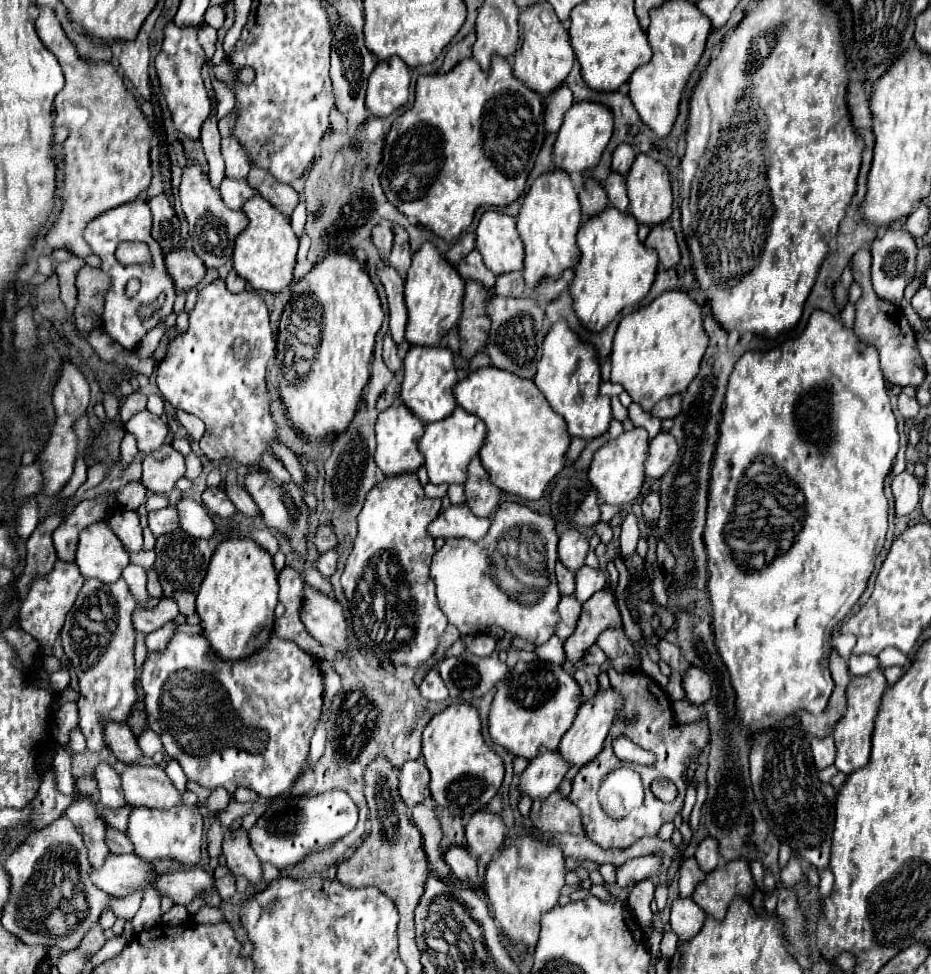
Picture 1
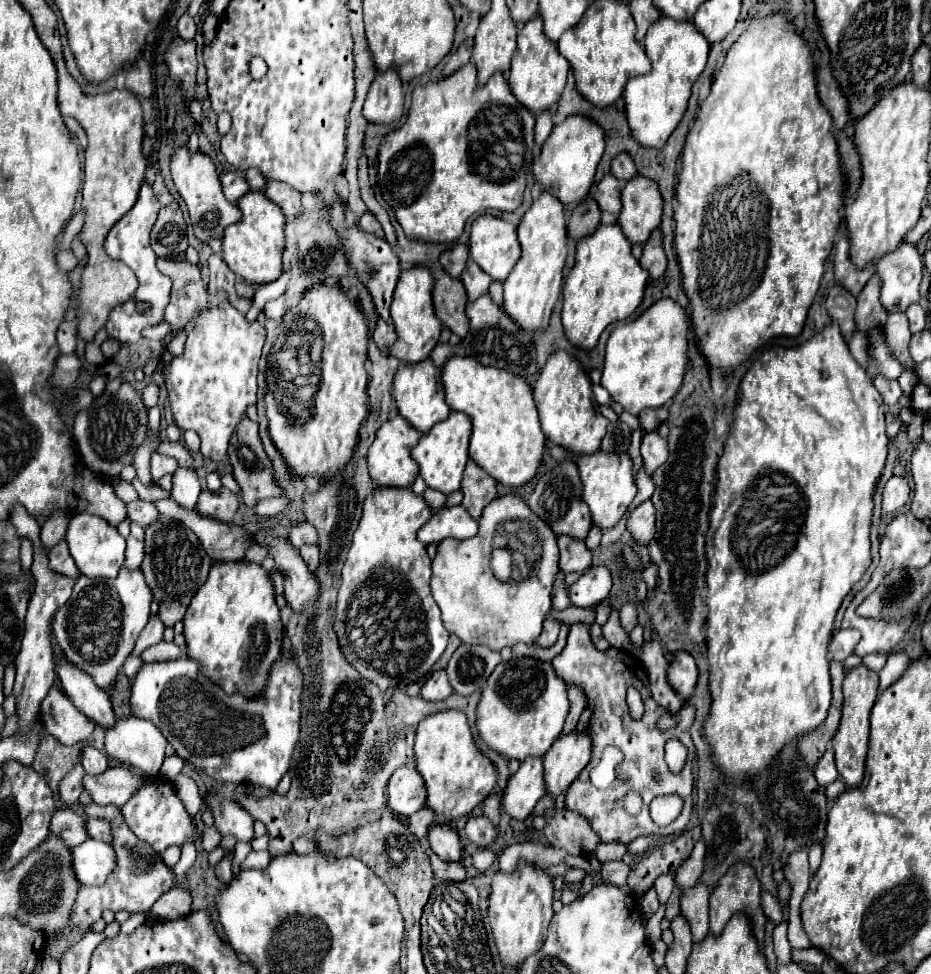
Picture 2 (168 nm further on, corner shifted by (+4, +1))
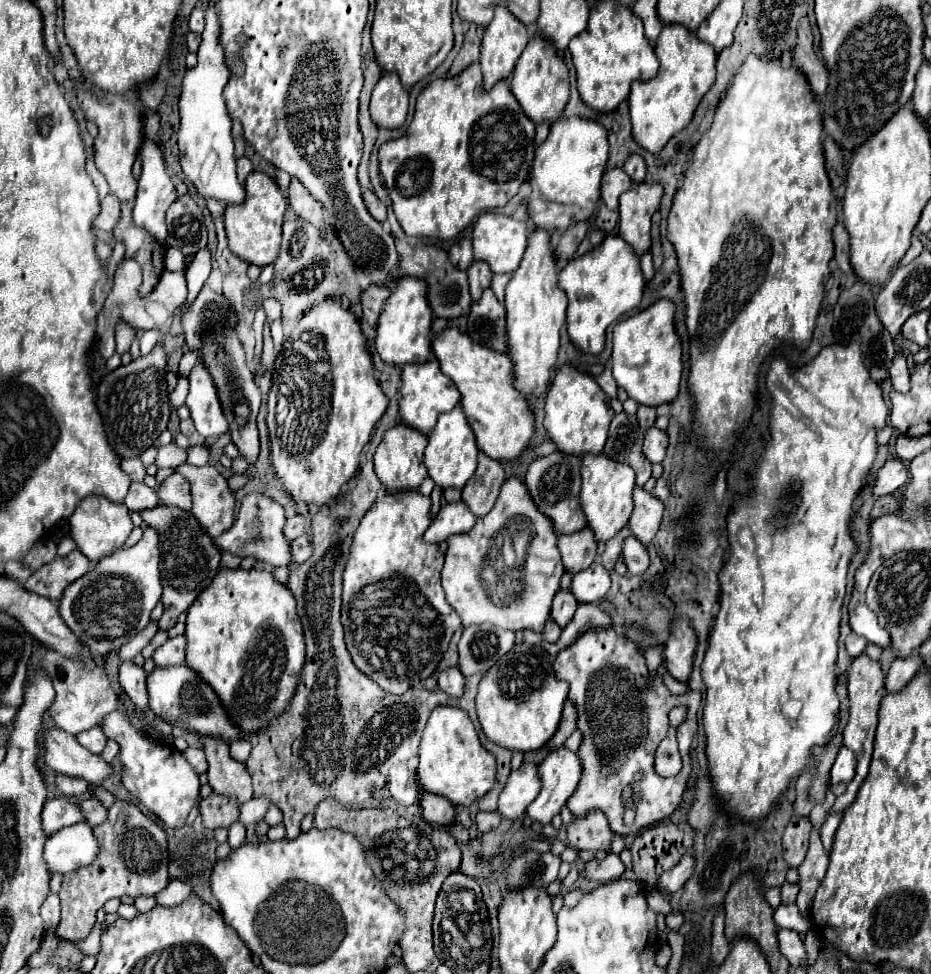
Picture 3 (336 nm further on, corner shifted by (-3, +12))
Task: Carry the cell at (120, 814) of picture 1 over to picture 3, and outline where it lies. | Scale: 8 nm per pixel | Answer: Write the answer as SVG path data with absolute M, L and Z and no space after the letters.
M117 800L107 810L107 820L101 826L95 826L93 832L101 846L95 864L65 874L59 892L63 912L57 926L57 936L71 944L77 944L89 936L97 910L103 908L109 898L137 898L141 894L155 896L169 884L165 832L135 804Z

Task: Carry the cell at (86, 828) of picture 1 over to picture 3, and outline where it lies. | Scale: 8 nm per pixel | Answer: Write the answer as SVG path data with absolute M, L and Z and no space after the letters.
M65 798L47 800L47 804L43 806L43 812L41 812L41 824L43 824L43 832L47 836L55 834L57 830L61 830L65 826L73 826L77 822L83 822L83 820L85 818L83 818L79 806L67 802Z

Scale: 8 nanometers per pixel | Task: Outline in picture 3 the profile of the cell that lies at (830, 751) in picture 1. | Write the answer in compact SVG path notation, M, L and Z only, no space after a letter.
M841 746L839 754L837 754L837 760L835 760L833 768L831 768L831 784L851 782L853 776L855 776L855 764L857 764L855 754L849 748Z

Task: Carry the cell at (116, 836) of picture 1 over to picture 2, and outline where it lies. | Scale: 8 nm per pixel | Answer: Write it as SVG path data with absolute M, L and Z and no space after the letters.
M88 819L86 829L88 829L88 835L92 839L112 843L112 827L110 827L110 823L106 819Z

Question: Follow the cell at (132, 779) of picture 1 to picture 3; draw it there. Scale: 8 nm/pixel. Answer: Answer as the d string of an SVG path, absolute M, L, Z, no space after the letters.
M61 728L47 730L43 734L43 746L45 764L59 774L83 778L91 786L99 786L111 776L111 766L101 760L101 756L87 752L87 748L83 748L73 734L63 732Z

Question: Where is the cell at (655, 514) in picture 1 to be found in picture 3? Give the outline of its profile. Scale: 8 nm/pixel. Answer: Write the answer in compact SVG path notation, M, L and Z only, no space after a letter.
M643 488L633 490L633 514L629 520L631 532L637 536L641 544L649 544L657 534L659 522L663 516L663 502Z

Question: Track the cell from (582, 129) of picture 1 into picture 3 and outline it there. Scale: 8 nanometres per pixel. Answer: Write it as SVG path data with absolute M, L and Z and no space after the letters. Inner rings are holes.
M577 116L553 122L547 140L535 150L529 180L531 194L525 198L527 216L535 228L553 234L563 232L563 228L571 224L577 224L577 220L589 220L601 196L601 176L605 172L607 156L607 130L601 124ZM563 206L569 206L569 210L561 210Z

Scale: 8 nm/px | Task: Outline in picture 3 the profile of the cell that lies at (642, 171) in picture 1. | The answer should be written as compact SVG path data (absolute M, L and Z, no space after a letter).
M655 182L635 184L619 198L619 236L633 248L637 256L643 256L651 246L651 216L659 210L663 188Z

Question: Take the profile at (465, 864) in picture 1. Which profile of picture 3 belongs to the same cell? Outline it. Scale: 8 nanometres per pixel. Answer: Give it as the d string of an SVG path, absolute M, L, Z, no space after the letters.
M421 790L419 804L421 804L421 816L429 824L433 824L433 822L439 822L443 826L453 824L453 820L455 820L455 808L453 808L453 804L447 798L435 796L433 792L427 792L427 790Z

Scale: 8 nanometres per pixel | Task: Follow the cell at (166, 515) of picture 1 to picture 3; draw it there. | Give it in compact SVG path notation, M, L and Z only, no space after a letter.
M133 482L131 488L129 488L129 494L125 496L125 506L129 510L149 510L149 508L155 508L159 504L159 498L157 498L157 492L153 488L149 488L147 484L139 484L139 482Z

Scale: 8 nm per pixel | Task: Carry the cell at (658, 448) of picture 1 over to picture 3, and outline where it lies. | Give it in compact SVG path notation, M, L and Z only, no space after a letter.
M655 426L649 428L643 438L643 454L651 464L657 464L663 462L665 452L667 452L667 434Z

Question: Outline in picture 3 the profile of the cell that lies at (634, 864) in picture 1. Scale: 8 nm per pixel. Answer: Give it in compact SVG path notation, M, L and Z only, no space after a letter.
M607 854L605 858L601 860L591 860L585 864L585 870L583 870L583 876L591 882L599 882L599 884L605 884L605 882L611 882L611 880L619 880L621 874L623 874L625 866L621 862L621 858L617 854Z

